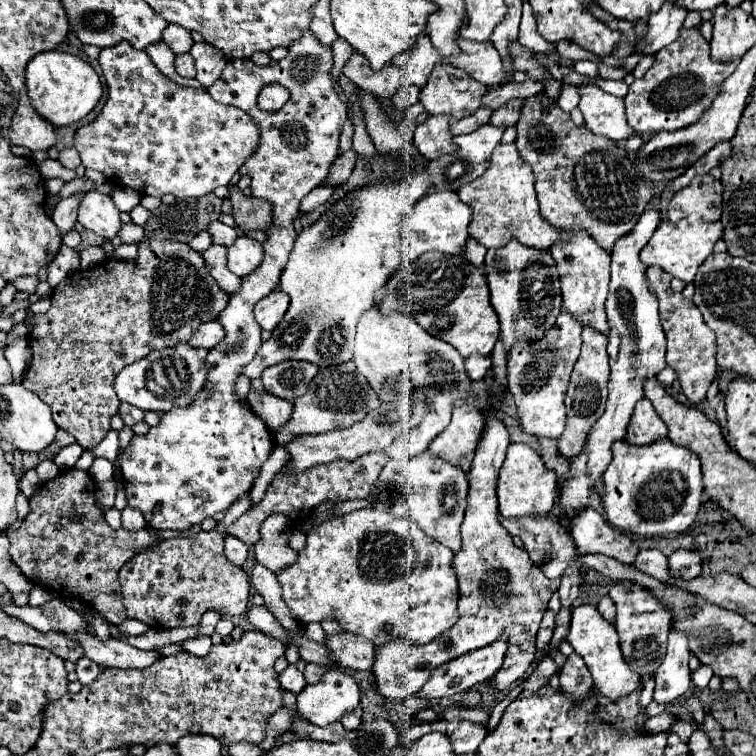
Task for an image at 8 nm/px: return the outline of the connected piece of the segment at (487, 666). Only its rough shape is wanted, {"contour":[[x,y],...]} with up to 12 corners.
{"contour":[[507,640],[433,670],[415,696],[449,698],[491,678]]}

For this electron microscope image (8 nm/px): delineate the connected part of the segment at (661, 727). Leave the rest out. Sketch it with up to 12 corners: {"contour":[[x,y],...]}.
{"contour":[[663,714],[649,718],[643,730],[649,734],[669,730],[677,720],[675,716]]}

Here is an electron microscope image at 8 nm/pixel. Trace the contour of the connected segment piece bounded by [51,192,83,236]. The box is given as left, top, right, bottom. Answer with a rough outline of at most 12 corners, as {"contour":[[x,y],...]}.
{"contour":[[83,192],[55,206],[51,218],[61,236],[73,230]]}

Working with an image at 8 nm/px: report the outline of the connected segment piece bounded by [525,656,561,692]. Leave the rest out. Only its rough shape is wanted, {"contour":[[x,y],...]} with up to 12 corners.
{"contour":[[549,656],[535,666],[525,680],[525,690],[537,692],[549,686],[559,668]]}

